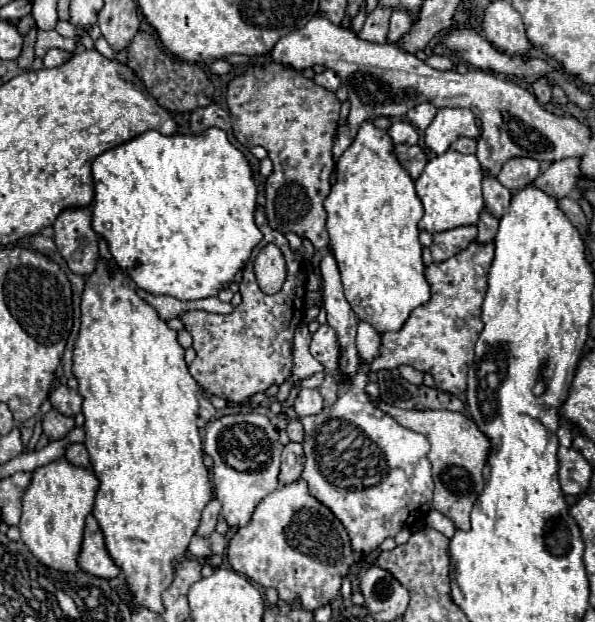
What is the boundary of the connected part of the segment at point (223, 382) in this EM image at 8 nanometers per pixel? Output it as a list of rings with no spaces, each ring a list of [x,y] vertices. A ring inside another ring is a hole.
[[[257,209],[255,223],[263,233],[263,241],[251,253],[251,261],[243,269],[243,279],[239,285],[239,293],[243,301],[229,315],[217,315],[207,311],[185,311],[179,319],[185,329],[193,337],[193,349],[197,351],[197,359],[189,365],[189,373],[193,379],[211,395],[217,395],[229,403],[247,403],[251,395],[259,391],[267,391],[273,383],[281,385],[285,377],[291,373],[291,349],[293,349],[293,331],[303,319],[305,305],[305,267],[301,253],[289,249],[287,239],[269,229],[265,215]],[[275,243],[285,261],[287,261],[287,277],[283,289],[275,295],[267,295],[257,287],[253,273],[253,259],[267,245]]]

